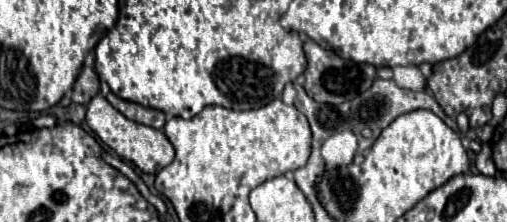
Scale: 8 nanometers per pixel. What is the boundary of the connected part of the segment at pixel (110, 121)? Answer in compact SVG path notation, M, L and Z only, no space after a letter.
M101 92L87 104L85 120L91 126L91 130L101 138L101 142L105 142L109 148L113 148L121 158L131 160L139 170L143 170L147 174L159 172L161 168L171 164L173 158L175 158L175 150L173 150L171 142L167 140L167 136L161 130L125 118L119 110L115 110L107 102L107 98Z

